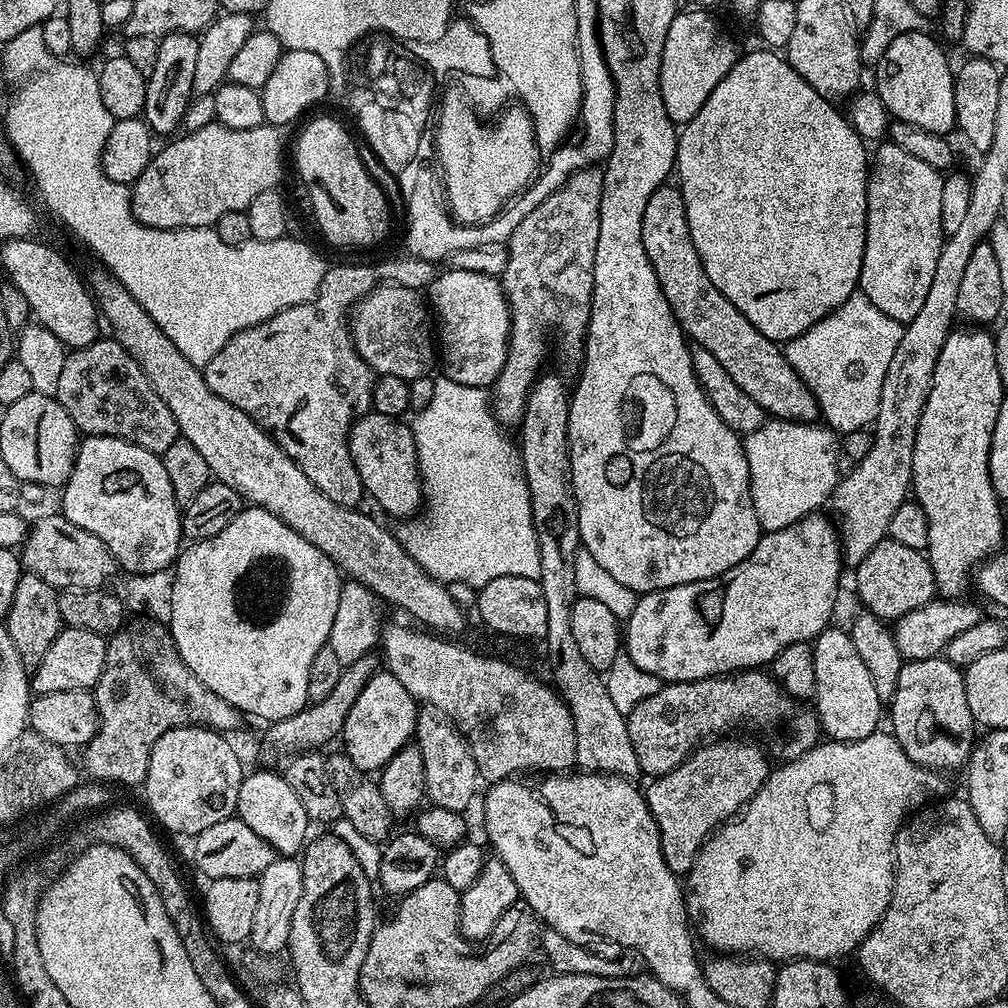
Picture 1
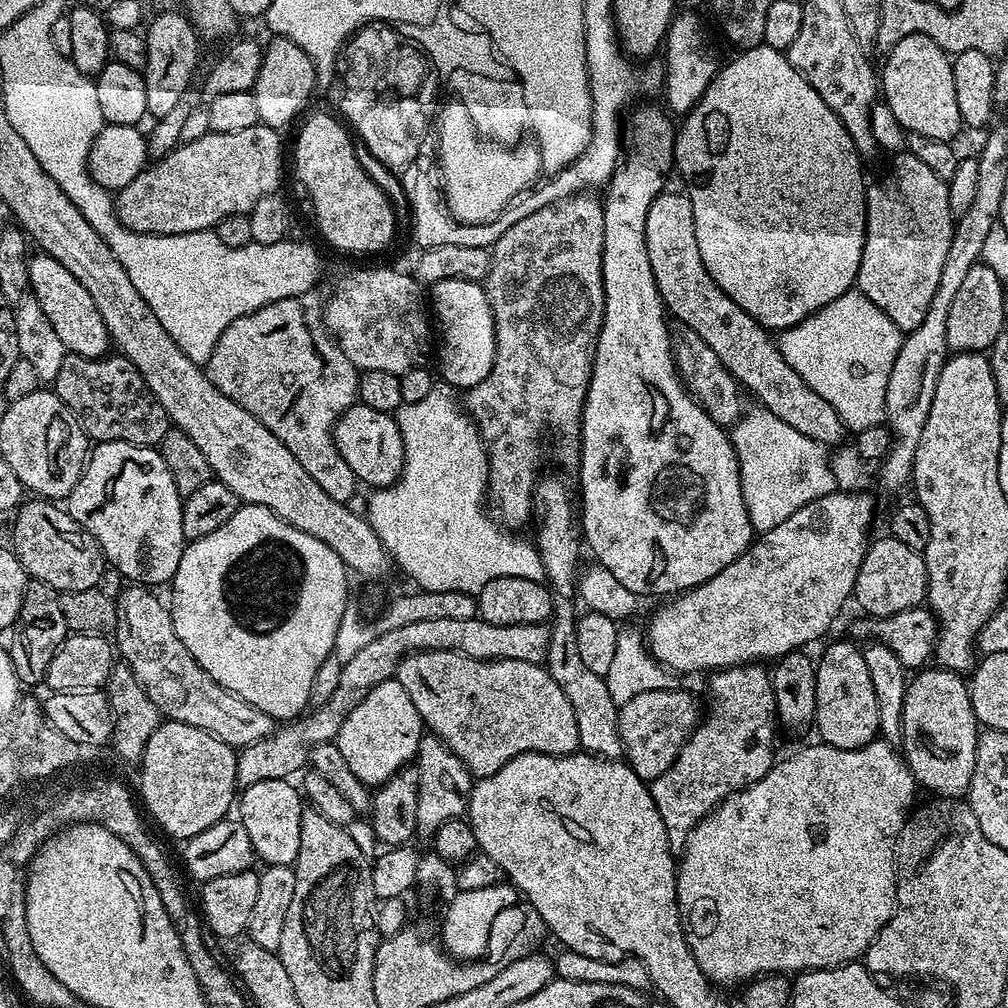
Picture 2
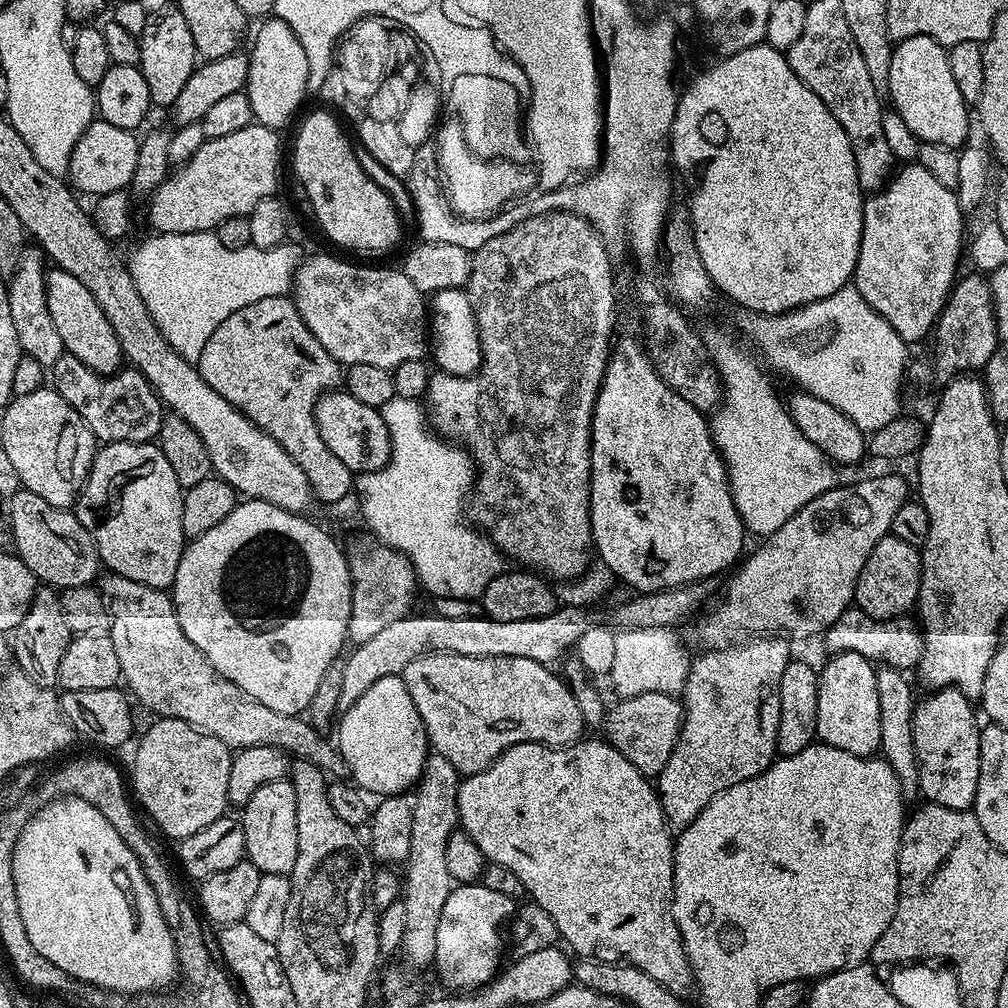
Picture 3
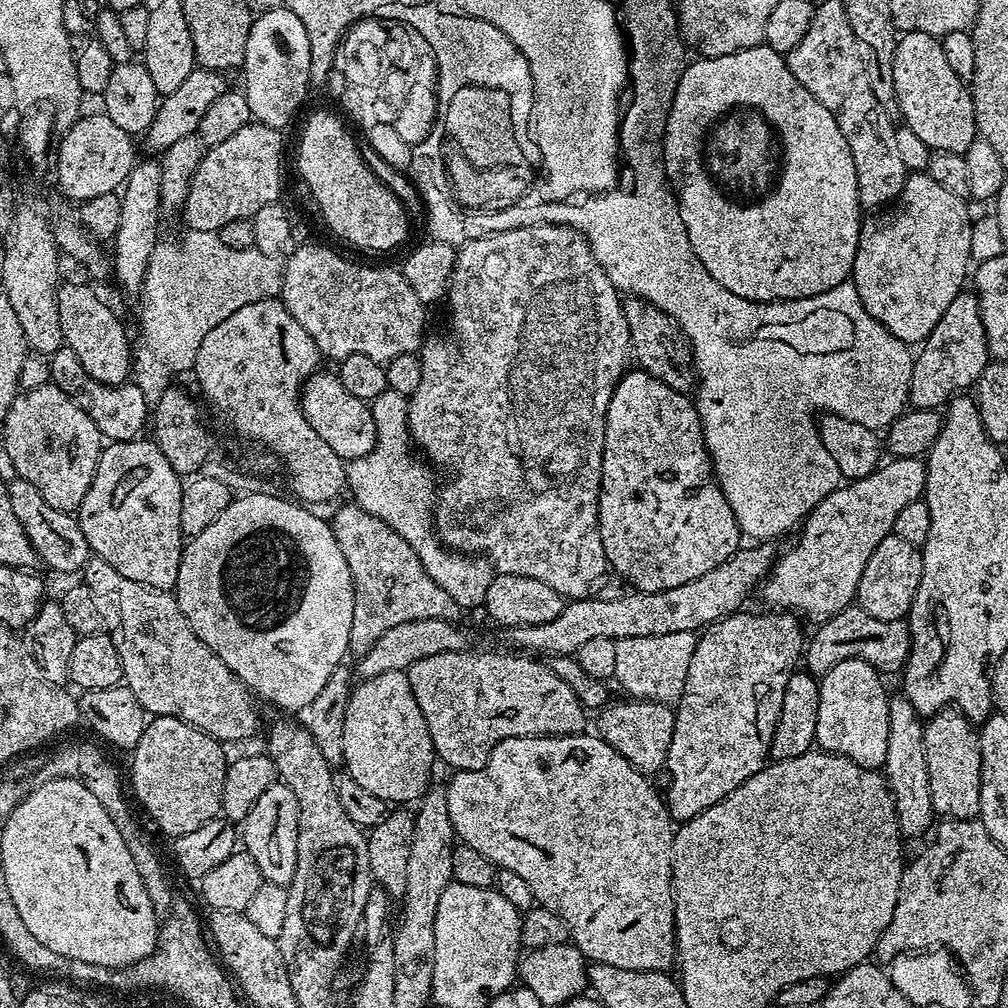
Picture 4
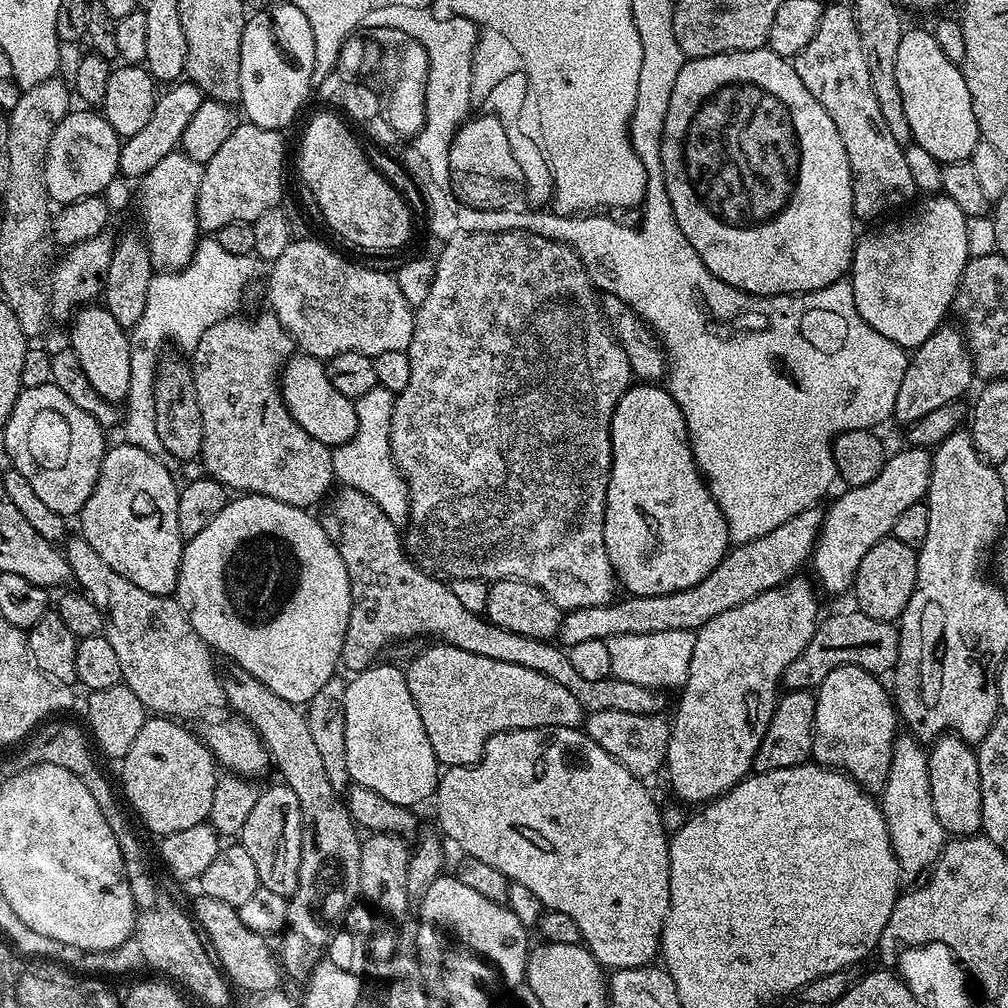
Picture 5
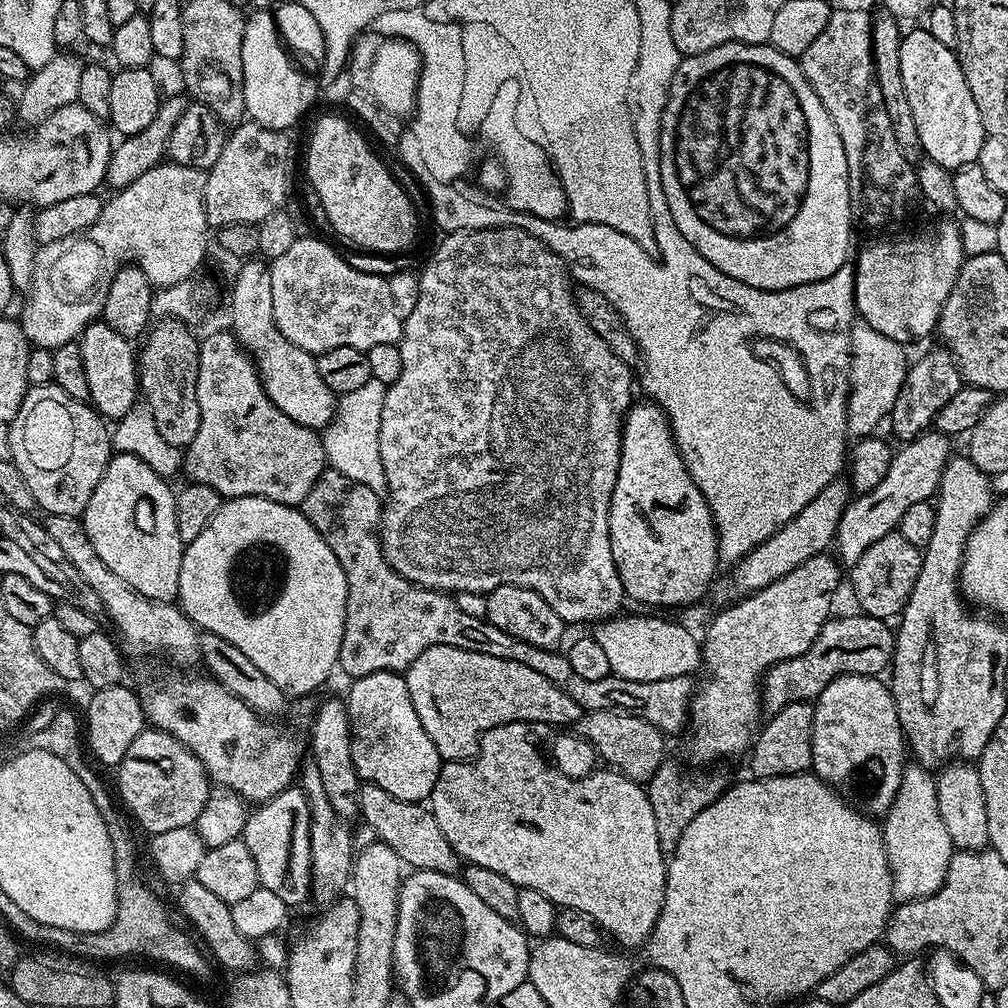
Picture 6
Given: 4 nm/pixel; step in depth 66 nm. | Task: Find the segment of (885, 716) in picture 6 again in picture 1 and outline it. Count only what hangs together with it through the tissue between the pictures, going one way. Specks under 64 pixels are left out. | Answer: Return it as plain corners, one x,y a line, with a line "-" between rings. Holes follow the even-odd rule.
836,627
825,628
824,633
816,637
812,644
816,675
814,711
820,720
823,735
828,740
854,742
866,738
881,727
882,702
878,698
878,690
874,690
870,670
866,670
858,650
854,650
851,635
845,629
843,632

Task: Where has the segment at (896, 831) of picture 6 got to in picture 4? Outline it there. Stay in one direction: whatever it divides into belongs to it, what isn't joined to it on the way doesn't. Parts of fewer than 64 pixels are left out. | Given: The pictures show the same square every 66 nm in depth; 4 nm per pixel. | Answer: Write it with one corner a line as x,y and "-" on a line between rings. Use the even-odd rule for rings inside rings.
903,694
889,695
888,714
890,724
889,733
886,734
886,762
882,775
888,782
889,791
892,792
892,802
901,833
905,837
920,836
924,831
927,833
934,824
930,802
930,780
926,770
924,724
922,717
910,706
910,702

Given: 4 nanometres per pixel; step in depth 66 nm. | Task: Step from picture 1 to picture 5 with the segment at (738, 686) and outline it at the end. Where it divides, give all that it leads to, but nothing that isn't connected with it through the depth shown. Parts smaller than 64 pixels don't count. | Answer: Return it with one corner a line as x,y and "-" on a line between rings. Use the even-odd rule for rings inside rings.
598,710
587,713
582,728
587,739
594,741
610,758
614,758
630,774
641,778
649,778
656,771
665,767
668,759
668,743
672,733
669,721
657,714
626,714
626,710

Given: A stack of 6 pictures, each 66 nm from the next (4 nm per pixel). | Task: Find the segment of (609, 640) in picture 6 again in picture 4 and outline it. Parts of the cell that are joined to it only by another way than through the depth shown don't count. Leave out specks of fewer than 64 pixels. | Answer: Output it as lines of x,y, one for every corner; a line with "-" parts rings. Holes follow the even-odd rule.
697,633
658,634
654,638
626,638
616,641
614,680
625,688
629,697
650,700
654,704
675,706
686,686
686,670
694,658

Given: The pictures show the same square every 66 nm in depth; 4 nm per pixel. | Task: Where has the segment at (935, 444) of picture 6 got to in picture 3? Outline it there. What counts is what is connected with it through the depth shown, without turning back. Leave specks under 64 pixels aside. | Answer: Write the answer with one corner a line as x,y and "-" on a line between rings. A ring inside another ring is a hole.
872,476
857,484
843,484
806,502
806,506
802,506
794,518
782,522
776,532
766,537
761,543
764,545
757,552
747,553
748,561
746,556
743,563
727,577
728,589
724,592
724,600
718,601
716,608
709,607
695,621
696,640
701,644
701,649
721,648
730,644
733,638
745,634
819,637
828,631
831,624
838,622
846,609
853,607
856,583
862,574
862,566
866,566
866,558
870,558
870,550
878,546
883,536
891,533
894,514
898,514
898,506
902,506
909,496
908,484
900,476

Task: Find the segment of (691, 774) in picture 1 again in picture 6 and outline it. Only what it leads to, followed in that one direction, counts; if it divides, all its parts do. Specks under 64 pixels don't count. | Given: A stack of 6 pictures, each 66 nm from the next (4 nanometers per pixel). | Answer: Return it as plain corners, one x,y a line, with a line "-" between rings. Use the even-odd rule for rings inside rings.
831,555
806,558
802,566
794,566
778,582
745,595
709,622
708,633
702,636
702,668
708,671
708,677
701,684
699,681
692,693
690,727
686,732
688,756
696,763
693,765
704,766
707,760
724,760
749,751
758,728
756,719
762,716
765,672
786,658
810,650
810,642
818,638
818,630
833,611
832,595
840,584
840,571
841,565
-
708,692
716,695
716,704
721,708
712,724
708,721

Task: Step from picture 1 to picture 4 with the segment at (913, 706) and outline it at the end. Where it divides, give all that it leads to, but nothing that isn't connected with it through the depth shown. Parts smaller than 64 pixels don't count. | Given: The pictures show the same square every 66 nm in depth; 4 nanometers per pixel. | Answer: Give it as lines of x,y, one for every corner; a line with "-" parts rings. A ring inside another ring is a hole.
955,710
938,712
927,717
924,724
924,749
933,813
945,820
977,819
980,815
982,770
977,729

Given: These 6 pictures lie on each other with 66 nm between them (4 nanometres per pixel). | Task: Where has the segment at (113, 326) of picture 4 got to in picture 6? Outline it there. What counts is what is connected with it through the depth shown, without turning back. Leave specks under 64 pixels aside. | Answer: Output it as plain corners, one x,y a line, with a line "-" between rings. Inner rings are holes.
106,323
92,324
79,341
82,362
86,370
88,400
105,421
120,420
138,402
138,352
133,341

